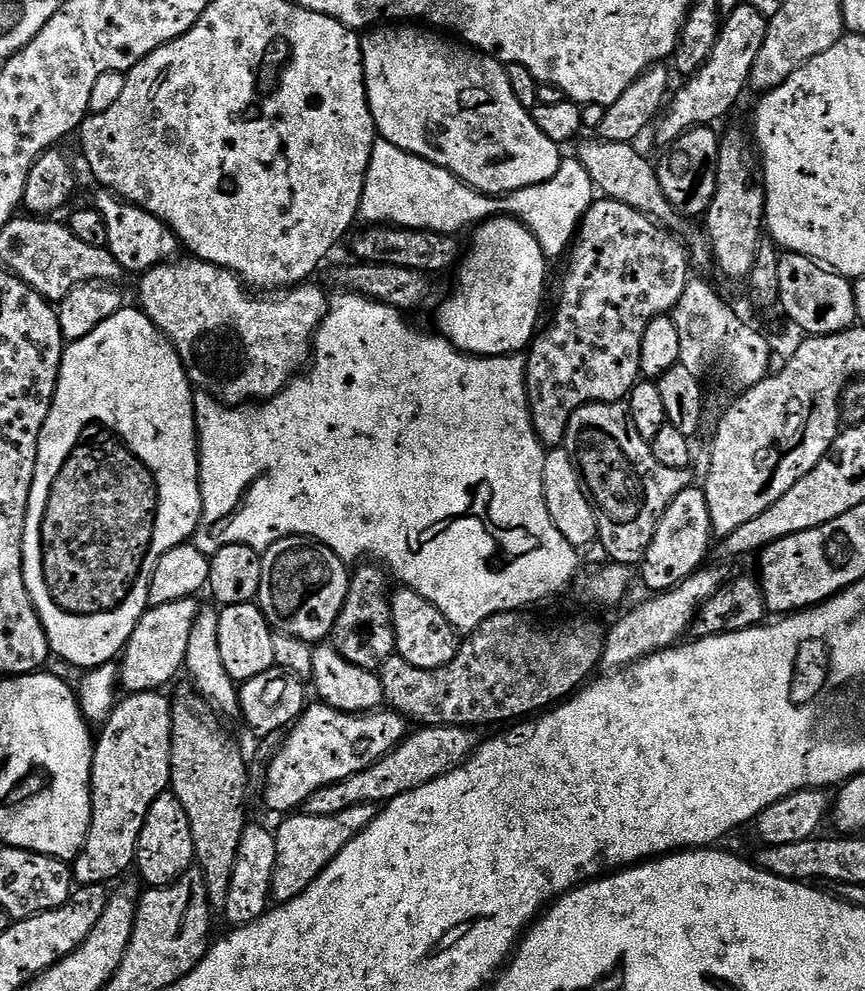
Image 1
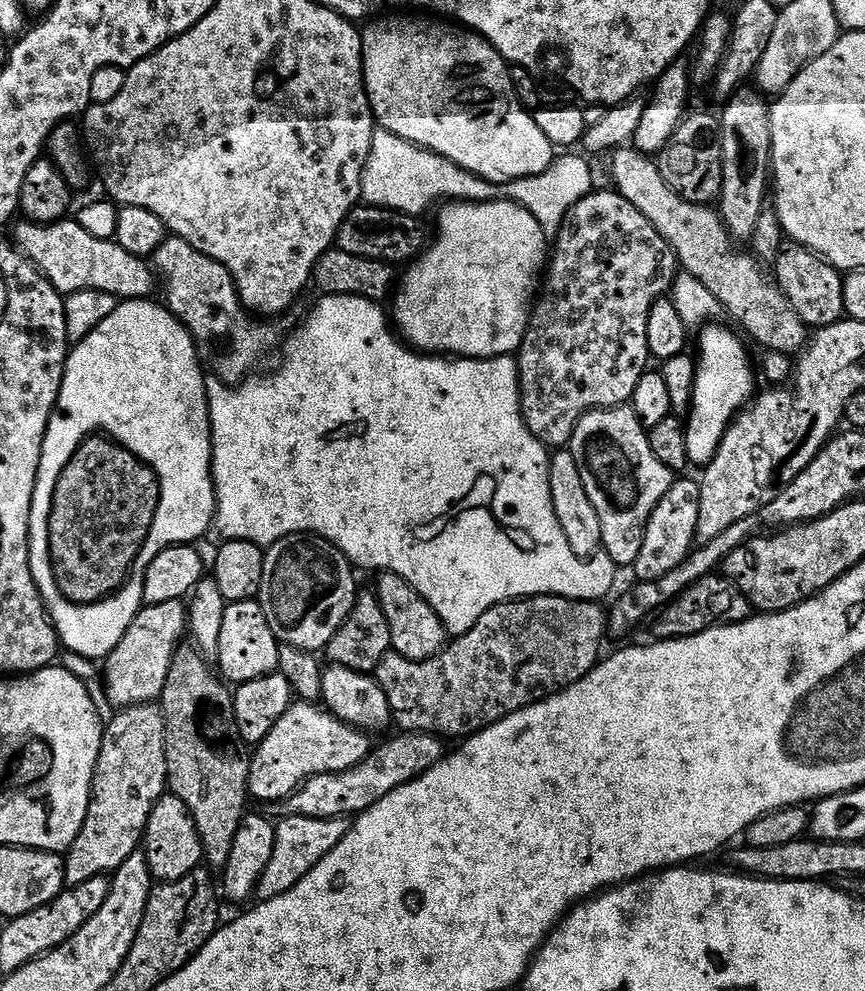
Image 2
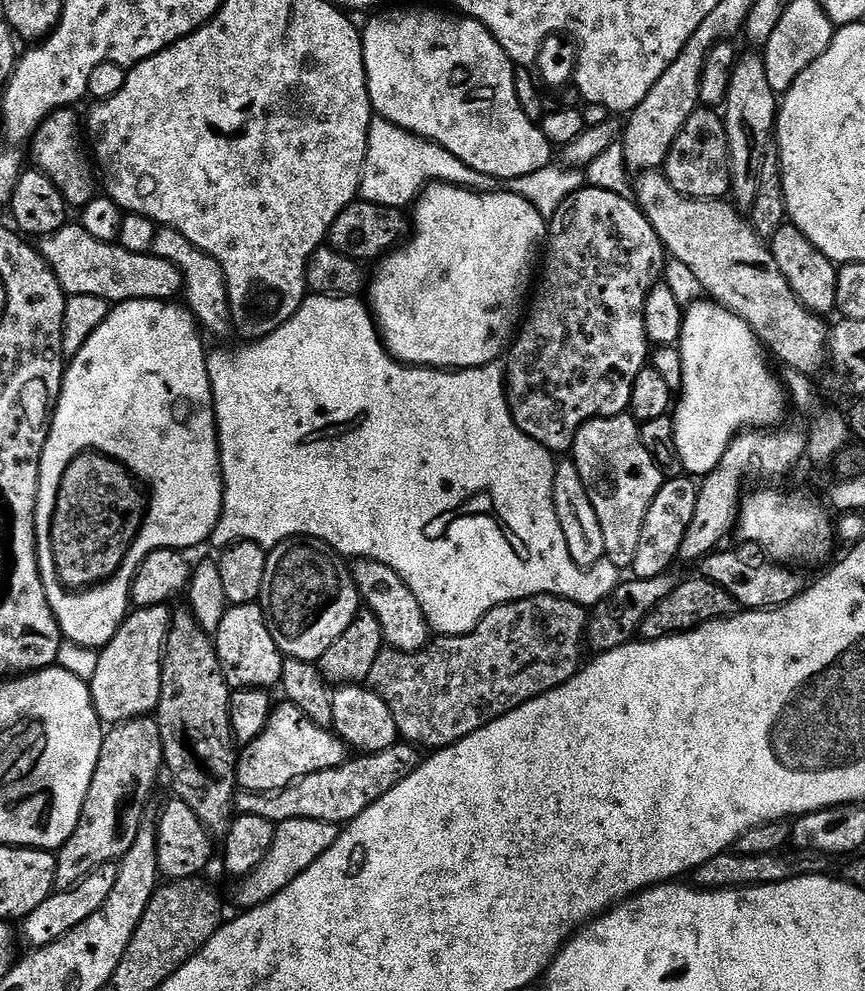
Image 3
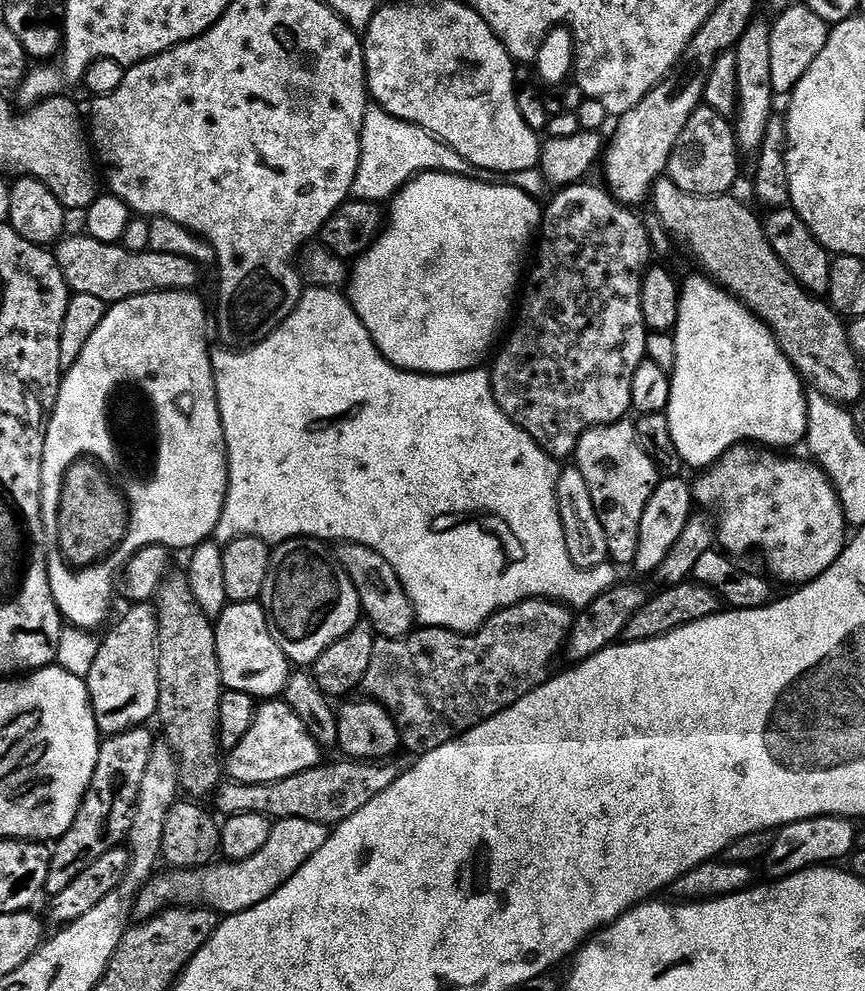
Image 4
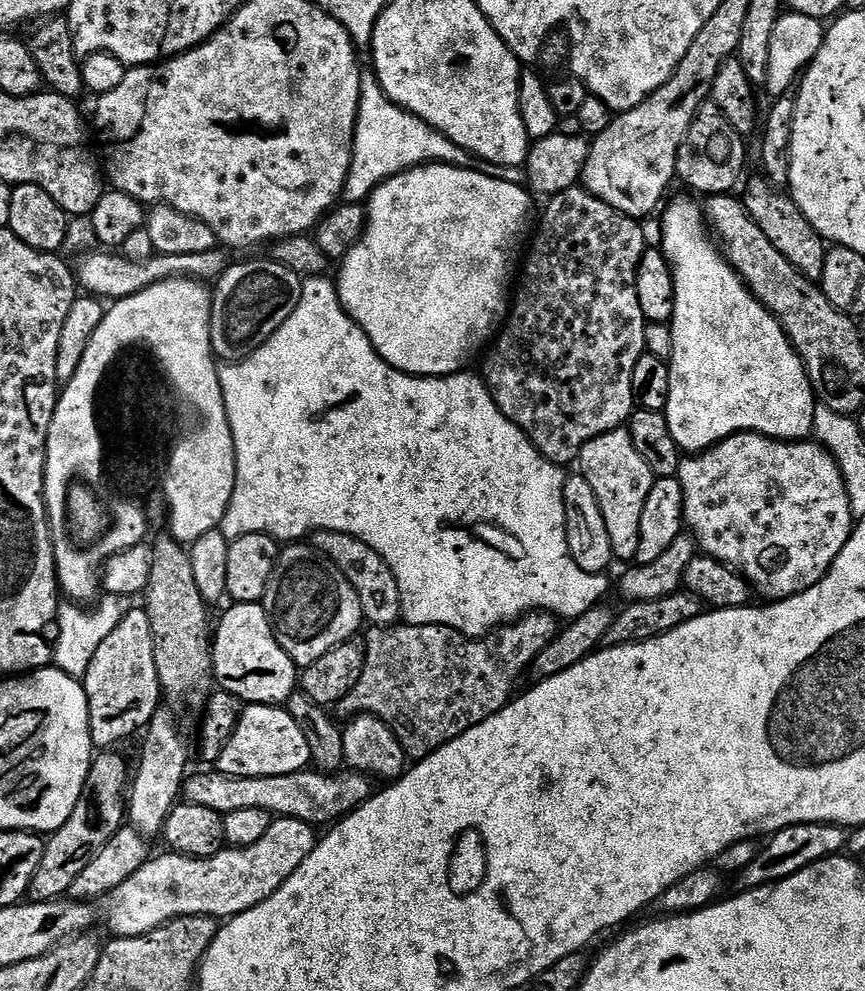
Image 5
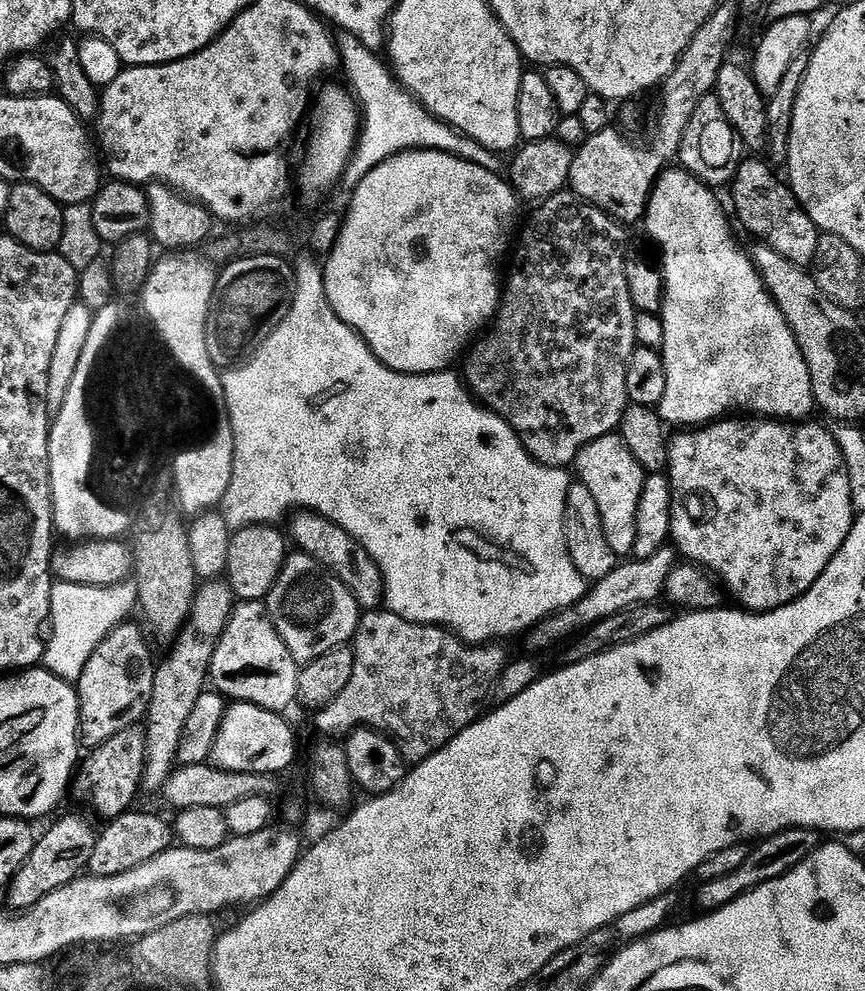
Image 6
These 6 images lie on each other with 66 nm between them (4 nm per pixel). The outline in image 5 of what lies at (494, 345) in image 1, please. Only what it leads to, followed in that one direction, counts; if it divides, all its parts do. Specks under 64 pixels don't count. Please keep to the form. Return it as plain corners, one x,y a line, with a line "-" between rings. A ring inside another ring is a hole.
438,163
418,165
416,168
412,168
407,172
403,172
397,176
391,176
389,180
384,180
379,187
375,188
371,196
367,197
366,223
364,225
364,230
361,232
359,240
357,240
353,248
345,254
342,263
339,265
339,268
341,267
340,280
337,279
335,281
335,285
336,292
340,296
340,304
344,307
345,312
348,313
348,319
352,321
355,327
361,328
367,334
368,340
374,346
376,353
379,354
379,356
383,358
389,366
398,369
400,372
409,372
411,376
453,376
456,372
465,371
465,369
469,367
468,363
470,363
476,355
479,357
481,353
489,347
490,341
493,339
498,326
503,325
504,321
508,319
508,313
510,311
510,288
508,292
508,279
512,276
512,264
517,263
516,265
519,265
521,263
522,248
520,252
520,244
527,245
529,243
530,233
534,228
534,216
532,220
532,199
534,199
533,193
529,191
524,184
511,184
510,182
503,181
500,178
488,177
486,174
480,172
476,166
473,168
460,168
458,165

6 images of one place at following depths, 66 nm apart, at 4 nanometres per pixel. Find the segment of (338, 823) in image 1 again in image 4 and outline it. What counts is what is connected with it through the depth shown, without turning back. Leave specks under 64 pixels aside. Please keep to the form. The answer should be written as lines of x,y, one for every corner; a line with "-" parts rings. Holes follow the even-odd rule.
306,818
277,820
272,825
270,842
266,842
266,846
262,846
262,850
258,850
258,854
254,854
254,858
246,858
239,862
213,862
206,868
164,870
164,873
161,871
159,874
153,875
152,879
136,895
135,915
140,916
141,921
146,921
173,906
207,906
217,914
250,910
262,902
266,902
266,898
274,895
287,880
294,878
294,874
298,874
298,870
302,870
304,863
310,858
314,858
314,854
318,854
318,850
322,850
322,846
326,846
329,831
329,825
310,822

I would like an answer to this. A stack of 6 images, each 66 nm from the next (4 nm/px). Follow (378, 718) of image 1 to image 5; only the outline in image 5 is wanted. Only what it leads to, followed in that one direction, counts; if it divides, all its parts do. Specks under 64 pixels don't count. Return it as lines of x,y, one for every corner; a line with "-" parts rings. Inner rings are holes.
250,704
241,711
240,722
230,742
222,750
218,761
218,770
234,778
270,778
278,774
294,774
303,772
312,764
310,742
306,742
306,734
302,734
302,726
294,722
288,713
287,707
275,704

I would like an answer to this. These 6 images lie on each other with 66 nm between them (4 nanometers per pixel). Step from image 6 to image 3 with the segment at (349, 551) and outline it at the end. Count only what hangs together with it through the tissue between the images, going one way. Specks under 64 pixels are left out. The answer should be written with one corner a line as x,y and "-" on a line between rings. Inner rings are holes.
356,560
352,569
361,601
371,609
382,625
385,645
404,652
419,652
427,647
432,636
428,619
418,605
418,598
414,597
414,592
402,578
384,563
373,560

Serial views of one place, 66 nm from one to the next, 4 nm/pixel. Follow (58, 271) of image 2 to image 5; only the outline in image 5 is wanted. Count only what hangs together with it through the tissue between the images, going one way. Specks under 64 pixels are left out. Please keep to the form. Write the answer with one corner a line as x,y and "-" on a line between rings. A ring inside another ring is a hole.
220,246
214,250
206,250
206,254
154,254
149,260
128,260
112,250
93,250
79,257
80,265
75,265
74,275
85,293
115,302
125,300
128,296
138,294
163,280
172,280
175,276
184,276
187,280
215,282
230,266
227,255
229,253

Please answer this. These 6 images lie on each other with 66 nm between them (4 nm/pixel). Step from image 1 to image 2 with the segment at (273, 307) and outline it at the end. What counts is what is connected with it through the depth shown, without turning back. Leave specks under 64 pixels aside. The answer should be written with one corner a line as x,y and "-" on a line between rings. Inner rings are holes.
169,235
161,242
158,250
150,257
159,279
162,281
162,292
164,288
163,303
169,312
180,320
180,323
188,329
196,344
196,351
200,353
200,363
215,379
221,380
223,384
235,386
244,383
253,375
252,372
264,356
279,349
282,344
282,335
275,328
275,323
261,322
253,318
248,309
240,302
240,295
236,293
236,284
232,281
232,273
226,270
226,266
219,264
214,258
194,250
190,242
186,242
180,236

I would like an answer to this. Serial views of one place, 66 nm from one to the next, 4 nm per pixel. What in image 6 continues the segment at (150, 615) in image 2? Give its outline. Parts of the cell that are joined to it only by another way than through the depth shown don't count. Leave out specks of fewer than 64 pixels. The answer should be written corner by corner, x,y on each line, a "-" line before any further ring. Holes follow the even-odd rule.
125,622
101,642
86,662
78,682
80,698
80,743
91,750
110,742
114,734
135,728
147,717
150,698
154,694
157,661
152,660
145,629

